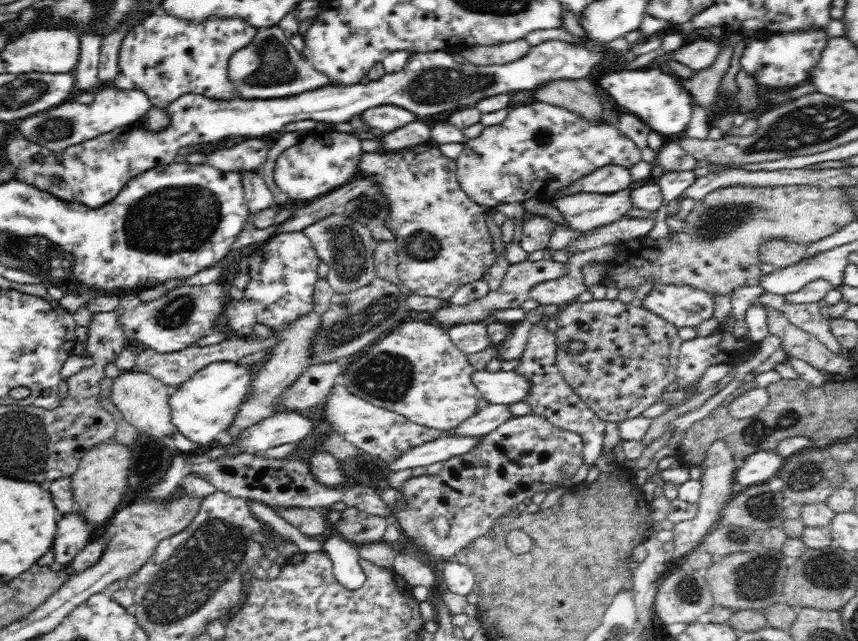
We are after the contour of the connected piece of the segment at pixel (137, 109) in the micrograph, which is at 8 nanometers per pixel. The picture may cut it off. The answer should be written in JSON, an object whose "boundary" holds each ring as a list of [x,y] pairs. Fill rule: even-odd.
{"boundary":[[[106,83],[92,90],[94,100],[90,104],[80,104],[72,100],[66,101],[59,106],[50,108],[48,111],[29,116],[15,123],[17,127],[34,143],[44,145],[52,151],[62,151],[63,148],[80,144],[96,136],[110,132],[130,124],[135,120],[142,120],[152,107],[150,98],[142,89],[120,89],[114,84]]]}

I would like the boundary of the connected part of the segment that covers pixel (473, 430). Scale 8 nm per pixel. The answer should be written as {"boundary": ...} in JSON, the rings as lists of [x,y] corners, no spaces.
{"boundary":[[[489,404],[481,411],[461,422],[456,428],[442,431],[441,436],[455,436],[456,438],[478,438],[492,432],[499,424],[511,416],[507,405]]]}

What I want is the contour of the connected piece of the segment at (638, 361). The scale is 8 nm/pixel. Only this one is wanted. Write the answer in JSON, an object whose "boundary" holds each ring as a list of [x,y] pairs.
{"boundary":[[[592,299],[589,302],[570,302],[557,315],[559,327],[556,330],[556,364],[559,371],[576,394],[605,423],[638,417],[640,412],[658,401],[666,386],[675,382],[683,340],[678,336],[676,326],[653,312],[633,302],[626,304],[618,299]]]}

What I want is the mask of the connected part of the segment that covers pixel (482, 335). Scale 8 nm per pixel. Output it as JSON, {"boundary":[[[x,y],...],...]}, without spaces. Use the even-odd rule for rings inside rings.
{"boundary":[[[486,321],[455,324],[448,327],[447,333],[456,348],[467,355],[480,352],[490,346],[485,326]]]}

